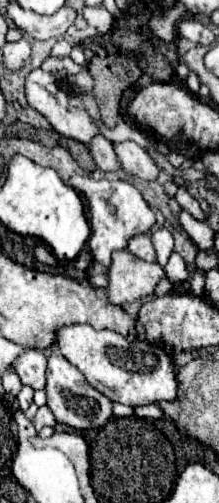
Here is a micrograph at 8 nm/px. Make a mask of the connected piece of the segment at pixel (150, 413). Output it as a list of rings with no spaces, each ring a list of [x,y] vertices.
[[[156,404],[134,407],[134,414],[140,418],[159,419],[162,417],[162,411]]]

